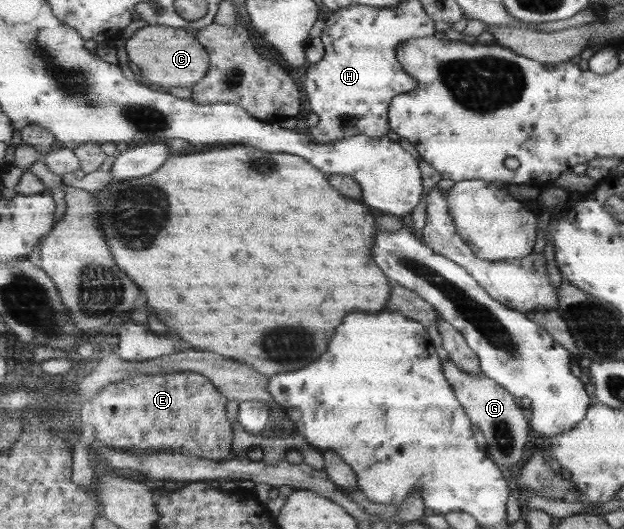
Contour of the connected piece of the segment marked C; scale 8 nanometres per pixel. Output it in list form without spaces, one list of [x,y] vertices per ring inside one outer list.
[[[149,24],[136,31],[126,44],[131,62],[141,68],[150,84],[162,89],[193,89],[207,76],[212,68],[211,53],[198,39],[196,33],[186,28]]]

